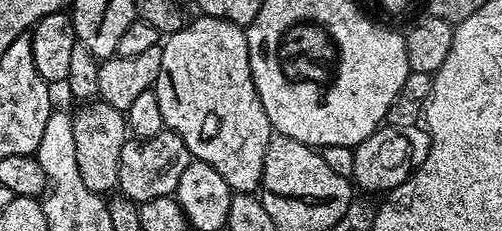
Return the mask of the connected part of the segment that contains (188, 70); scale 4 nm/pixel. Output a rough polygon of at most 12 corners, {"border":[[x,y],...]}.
{"border":[[246,29],[166,35],[164,127],[232,192],[263,184],[273,127]]}

